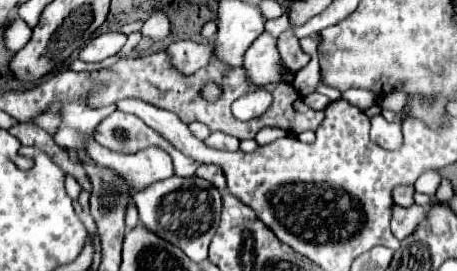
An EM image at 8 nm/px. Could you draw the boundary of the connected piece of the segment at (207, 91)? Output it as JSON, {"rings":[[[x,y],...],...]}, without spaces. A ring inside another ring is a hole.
{"rings":[[[208,80],[204,86],[202,86],[202,98],[206,98],[206,100],[210,100],[210,102],[214,102],[220,94],[222,94],[222,88],[220,88],[220,84],[218,82],[214,82],[214,80]]]}

